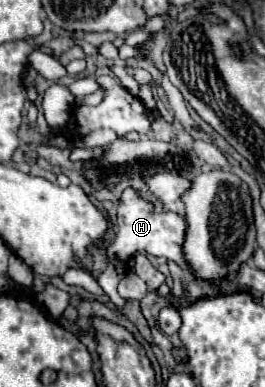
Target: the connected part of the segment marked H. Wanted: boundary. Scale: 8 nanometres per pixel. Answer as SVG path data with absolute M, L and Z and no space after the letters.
M128 187L128 189L124 189L124 193L120 197L116 223L118 223L118 235L116 235L114 243L106 249L108 261L114 259L124 261L124 259L128 259L136 253L148 253L148 255L162 255L166 259L172 259L180 267L186 267L186 271L190 271L184 257L182 257L186 221L180 219L180 215L176 215L172 211L156 209L154 203L146 201L144 197L140 197L140 193L136 189Z

